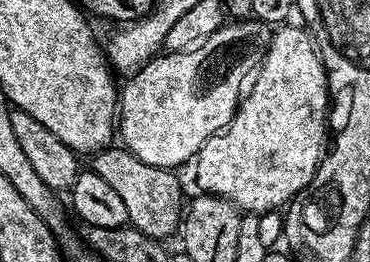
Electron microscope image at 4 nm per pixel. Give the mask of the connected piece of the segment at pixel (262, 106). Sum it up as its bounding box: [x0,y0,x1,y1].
[192,23,330,215]

